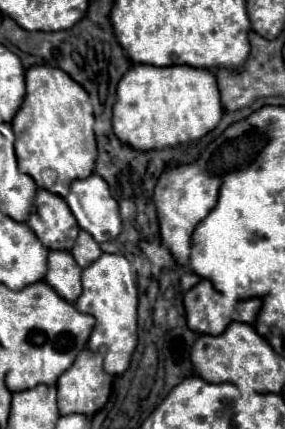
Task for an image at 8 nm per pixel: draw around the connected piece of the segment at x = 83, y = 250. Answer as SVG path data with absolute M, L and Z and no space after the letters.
M79 231L79 237L71 249L71 255L75 257L75 261L81 267L89 267L93 261L97 261L101 257L101 249L95 243L95 239L91 239L91 235L87 235L87 231Z

